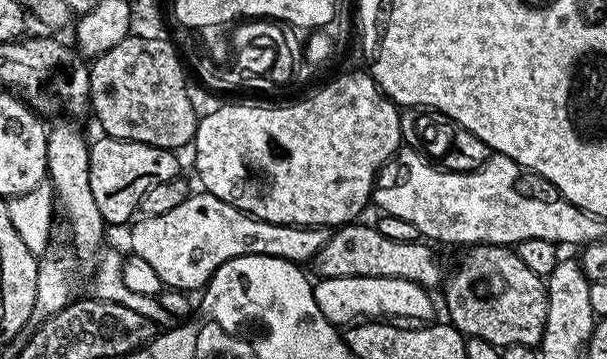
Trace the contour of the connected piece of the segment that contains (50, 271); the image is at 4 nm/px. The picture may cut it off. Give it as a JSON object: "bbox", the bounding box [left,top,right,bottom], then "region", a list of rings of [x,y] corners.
{"bbox":[30,123,104,325],"region":[[[58,123],[47,130],[46,169],[49,186],[54,192],[57,214],[61,218],[63,215],[70,222],[71,248],[64,248],[59,255],[47,254],[38,259],[36,301],[34,312],[30,314],[30,323],[34,325],[45,322],[50,315],[60,313],[60,309],[64,309],[83,294],[82,263],[78,260],[78,255],[97,256],[103,250],[101,247],[104,224],[100,217],[100,209],[96,209],[96,201],[92,198],[90,184],[90,143],[82,136],[82,131],[76,124]]]}

